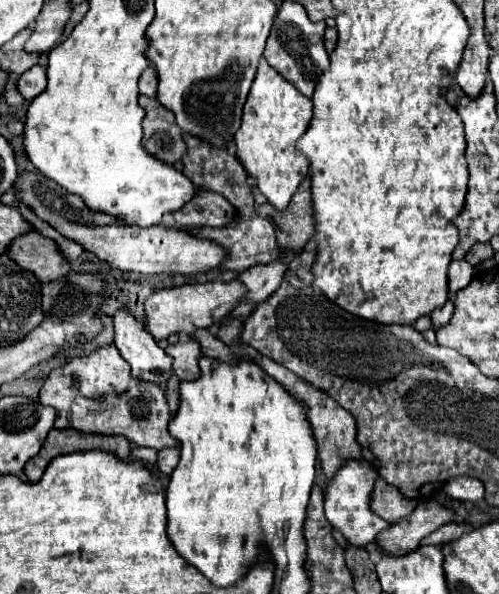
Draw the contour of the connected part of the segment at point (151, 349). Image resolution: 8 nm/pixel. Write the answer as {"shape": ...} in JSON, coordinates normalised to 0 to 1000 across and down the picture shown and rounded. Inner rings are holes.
{"shape":[[[240,520],[228,534],[228,581],[240,598],[265,618],[273,638],[305,641],[329,655],[341,635],[345,604],[317,584],[309,567],[293,557],[289,540],[273,537],[253,520]]]}

